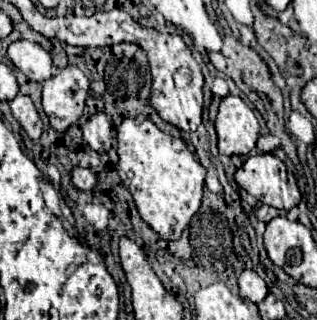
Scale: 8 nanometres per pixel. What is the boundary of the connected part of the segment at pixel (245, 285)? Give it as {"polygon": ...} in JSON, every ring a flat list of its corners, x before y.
{"polygon":[[243,270,241,272,241,276,239,276,239,294,241,294,241,298,259,304,267,296,267,292,269,292,267,284,257,272,253,272,253,270]]}

